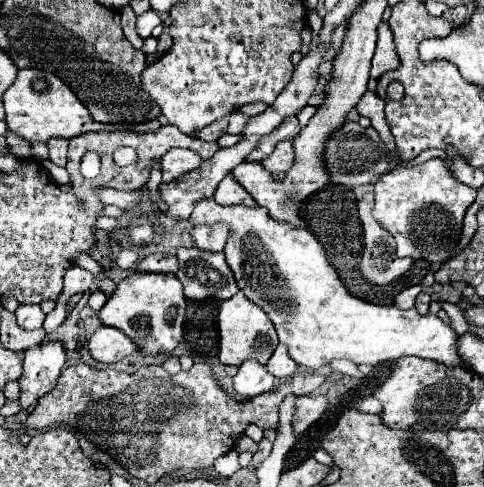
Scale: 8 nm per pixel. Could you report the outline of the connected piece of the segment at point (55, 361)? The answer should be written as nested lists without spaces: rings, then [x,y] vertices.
[[[41,343],[23,355],[23,375],[19,379],[21,409],[27,409],[39,397],[51,393],[65,365],[65,349],[59,343]]]

